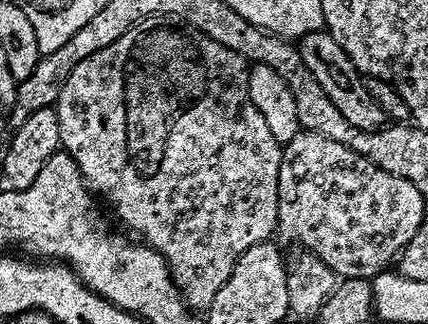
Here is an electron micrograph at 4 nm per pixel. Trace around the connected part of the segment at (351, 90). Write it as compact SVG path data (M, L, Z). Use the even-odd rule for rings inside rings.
M326 29L304 34L298 39L297 49L301 60L305 60L305 68L313 72L313 80L317 80L321 88L325 88L325 96L329 96L329 100L337 104L337 112L341 112L341 116L345 116L349 124L362 130L382 130L388 125L388 116L379 107L377 100L373 100L364 75L359 73L353 60L349 60L345 48L341 48L341 44L337 44L337 40L333 40L333 36Z

